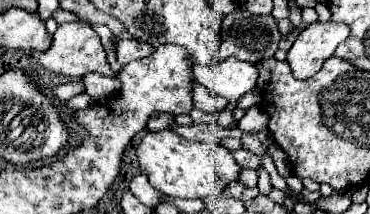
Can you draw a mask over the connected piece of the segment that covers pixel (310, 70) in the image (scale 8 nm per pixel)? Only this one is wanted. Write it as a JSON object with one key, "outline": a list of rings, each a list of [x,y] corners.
{"outline":[[[312,22],[304,28],[288,50],[288,64],[294,70],[296,78],[314,76],[320,70],[320,64],[330,58],[340,42],[350,34],[346,24],[336,22]]]}

